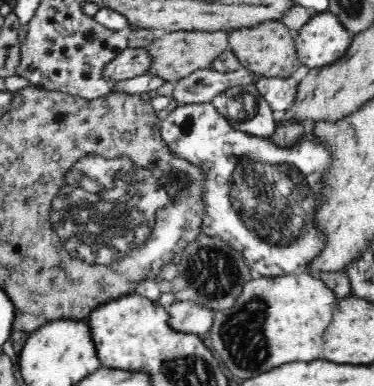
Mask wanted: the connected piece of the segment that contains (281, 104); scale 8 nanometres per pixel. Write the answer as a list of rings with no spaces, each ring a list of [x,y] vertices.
[[[302,66],[288,78],[260,76],[256,84],[259,93],[269,102],[277,115],[285,113],[297,101],[297,89],[303,77],[307,77],[309,67]]]

